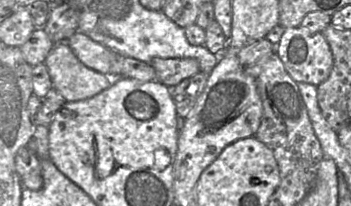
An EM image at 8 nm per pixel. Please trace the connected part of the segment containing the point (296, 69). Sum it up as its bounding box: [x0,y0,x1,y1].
[275,26,333,85]

